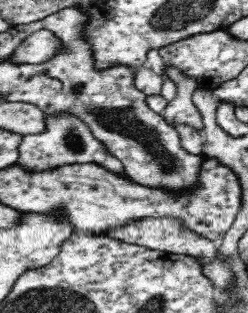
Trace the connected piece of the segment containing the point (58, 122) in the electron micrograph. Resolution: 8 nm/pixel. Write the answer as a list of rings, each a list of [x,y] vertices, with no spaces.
[[[62,113],[46,114],[46,129],[38,135],[24,135],[19,147],[17,163],[25,171],[50,171],[50,168],[73,163],[98,163],[115,175],[124,175],[123,163],[106,149],[101,141],[94,137],[89,127],[75,115]]]

